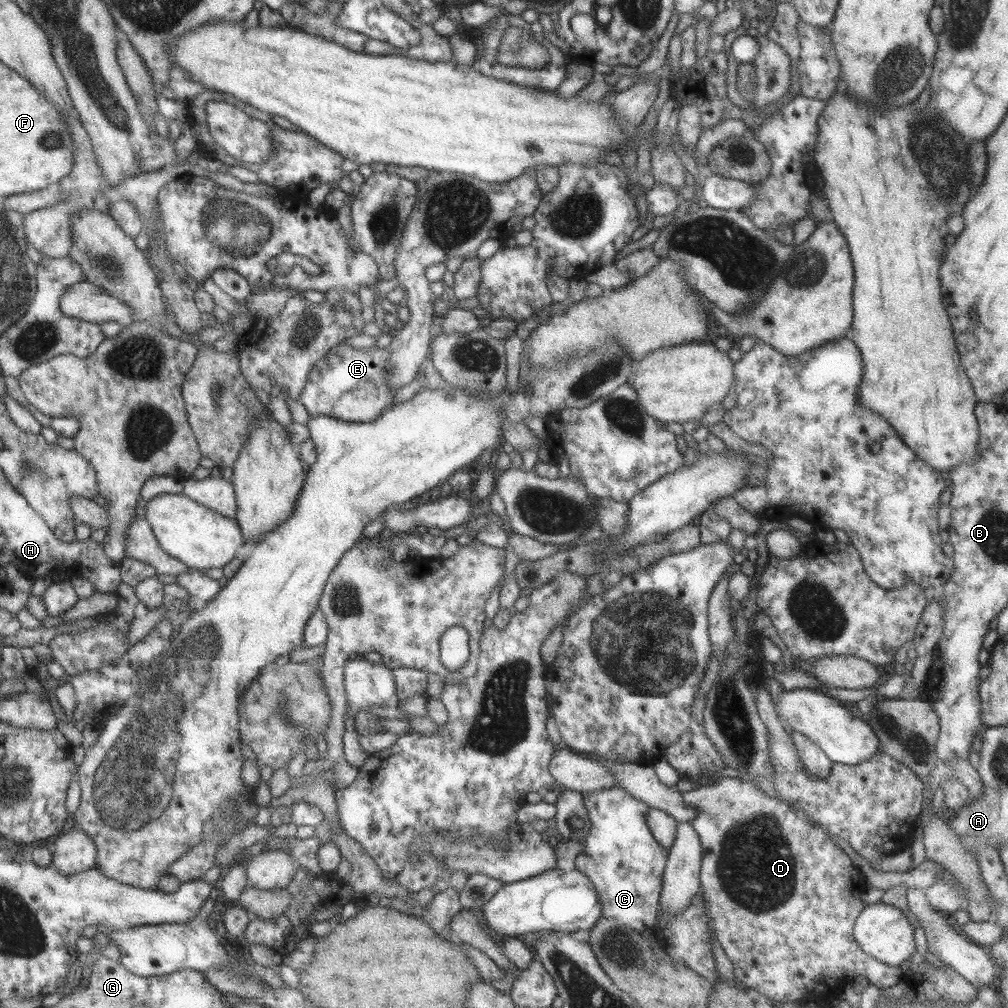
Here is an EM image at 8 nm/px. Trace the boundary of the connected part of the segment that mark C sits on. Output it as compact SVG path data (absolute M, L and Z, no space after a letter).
M621 787L600 788L581 793L586 808L590 829L580 840L583 849L577 854L573 866L582 872L593 885L601 905L601 917L616 920L625 927L640 933L652 933L656 924L659 893L662 883L662 872L666 865L668 849L657 844L649 827L646 825L645 813L647 804L633 798Z

